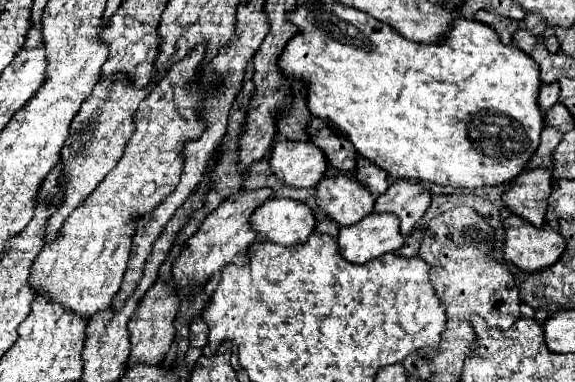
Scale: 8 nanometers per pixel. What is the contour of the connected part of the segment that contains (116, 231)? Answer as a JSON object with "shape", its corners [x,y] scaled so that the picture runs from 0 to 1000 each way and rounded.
{"shape":[[[343,123],[322,154],[308,160],[259,254],[245,264],[231,296],[231,359],[221,369],[203,437],[190,448],[165,500],[117,568],[106,626],[78,641],[64,668],[50,720],[61,777],[99,788],[148,840],[158,840],[165,819],[193,804],[221,704],[238,573],[270,547],[273,531],[301,500],[318,437],[315,390],[322,369],[339,364],[357,338],[339,301],[343,280],[350,280],[350,249],[343,243],[343,223],[336,223],[336,233],[329,228],[332,207],[346,207],[343,170],[350,175],[353,139],[357,123]]]}

